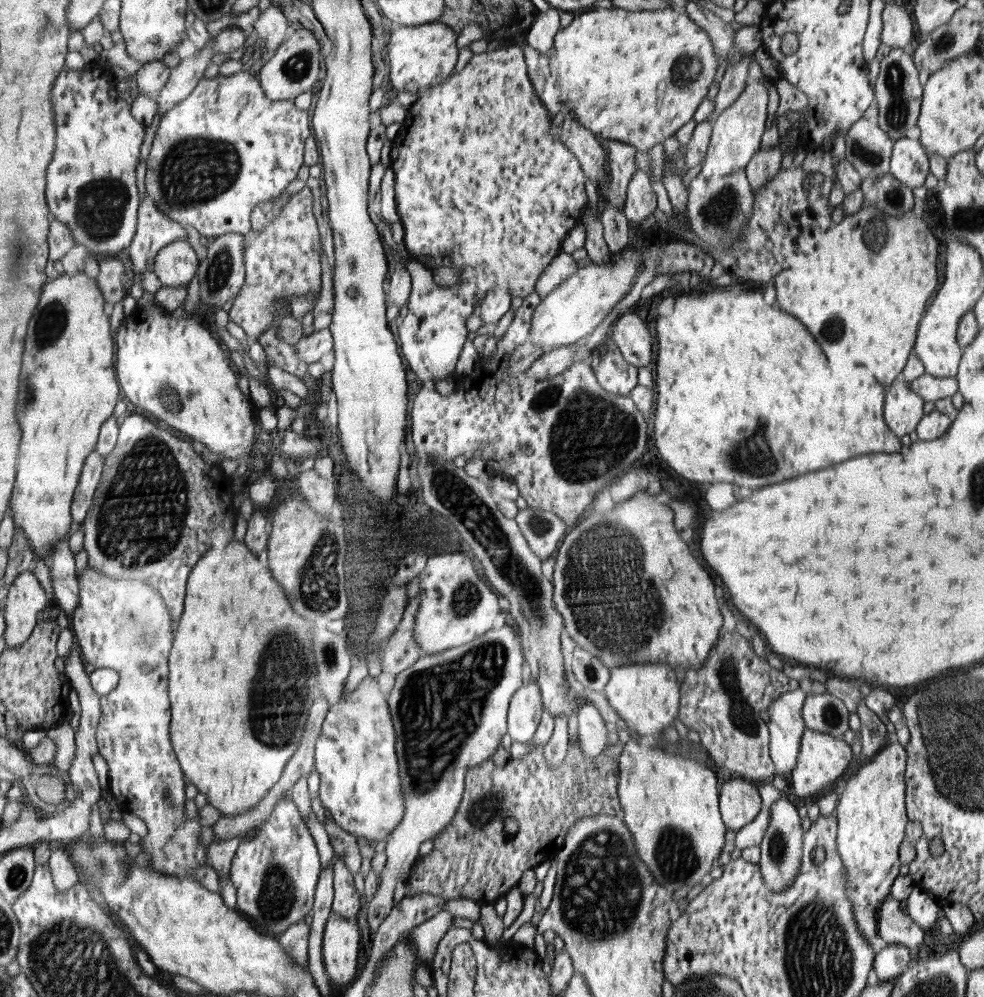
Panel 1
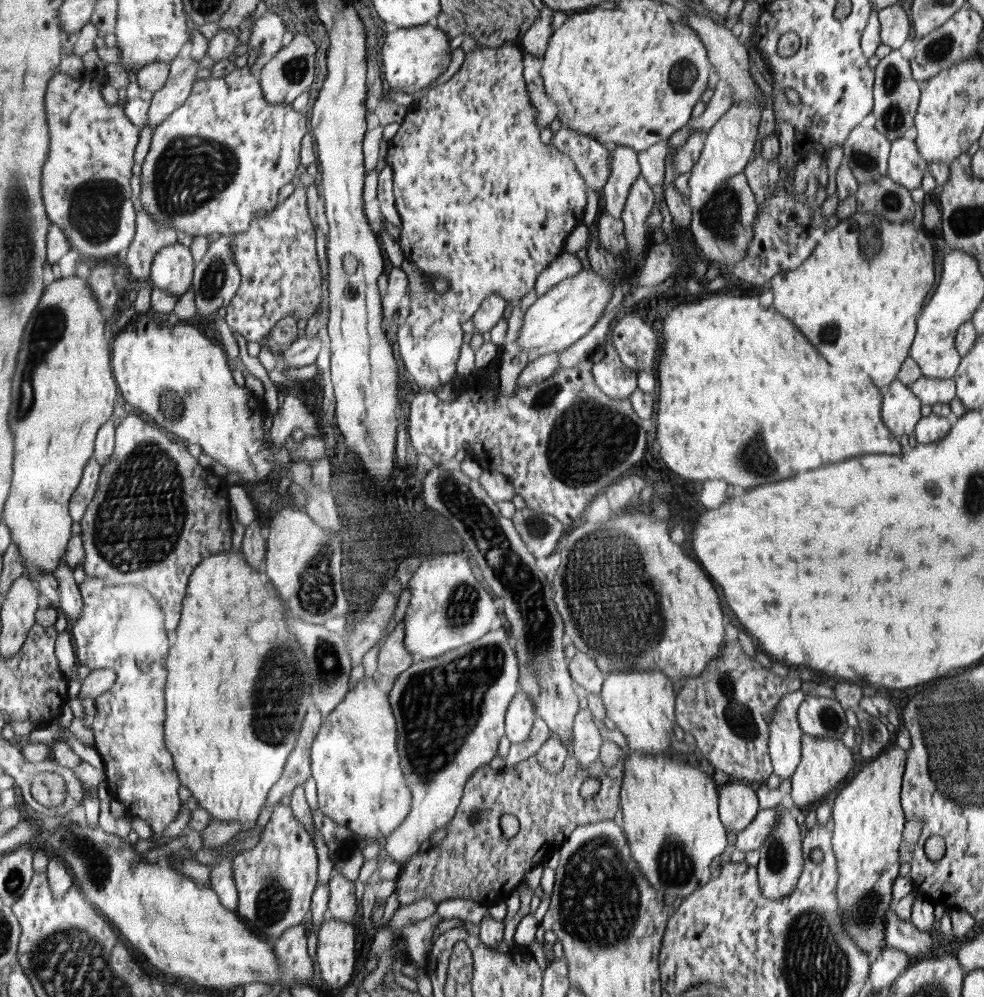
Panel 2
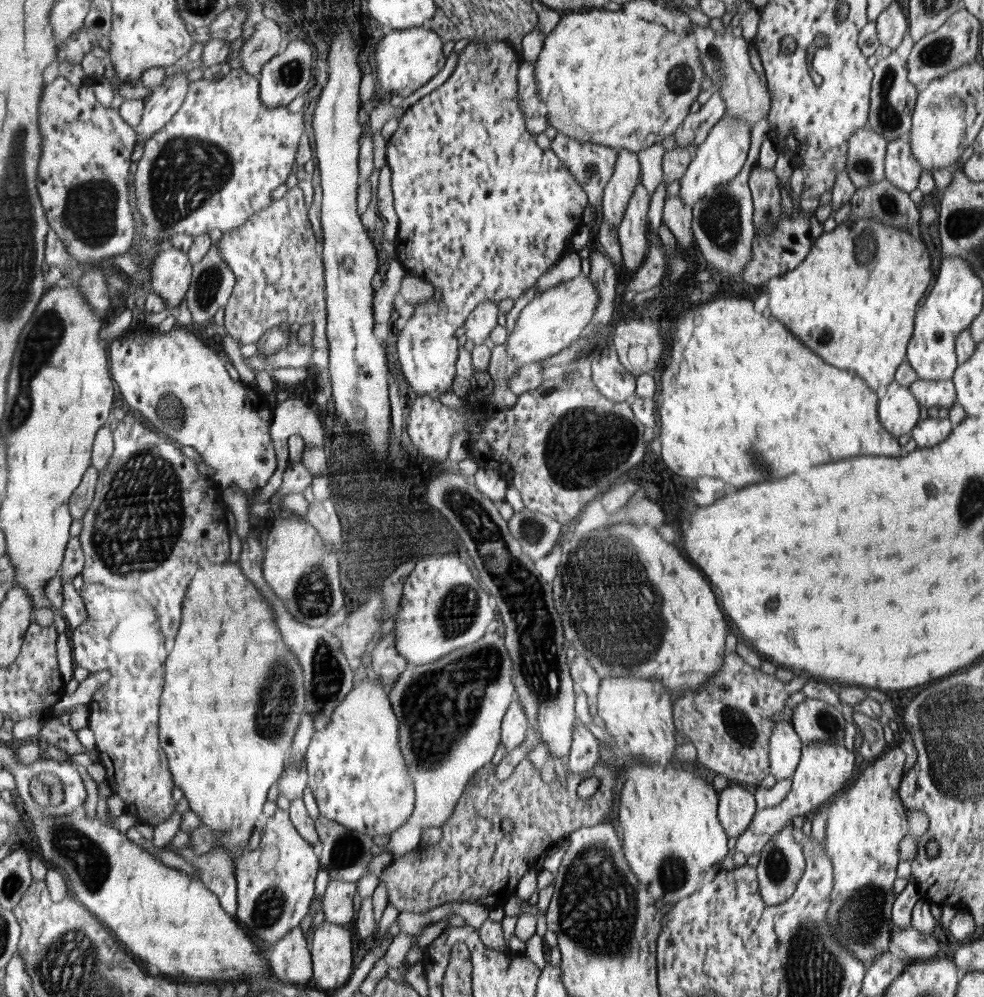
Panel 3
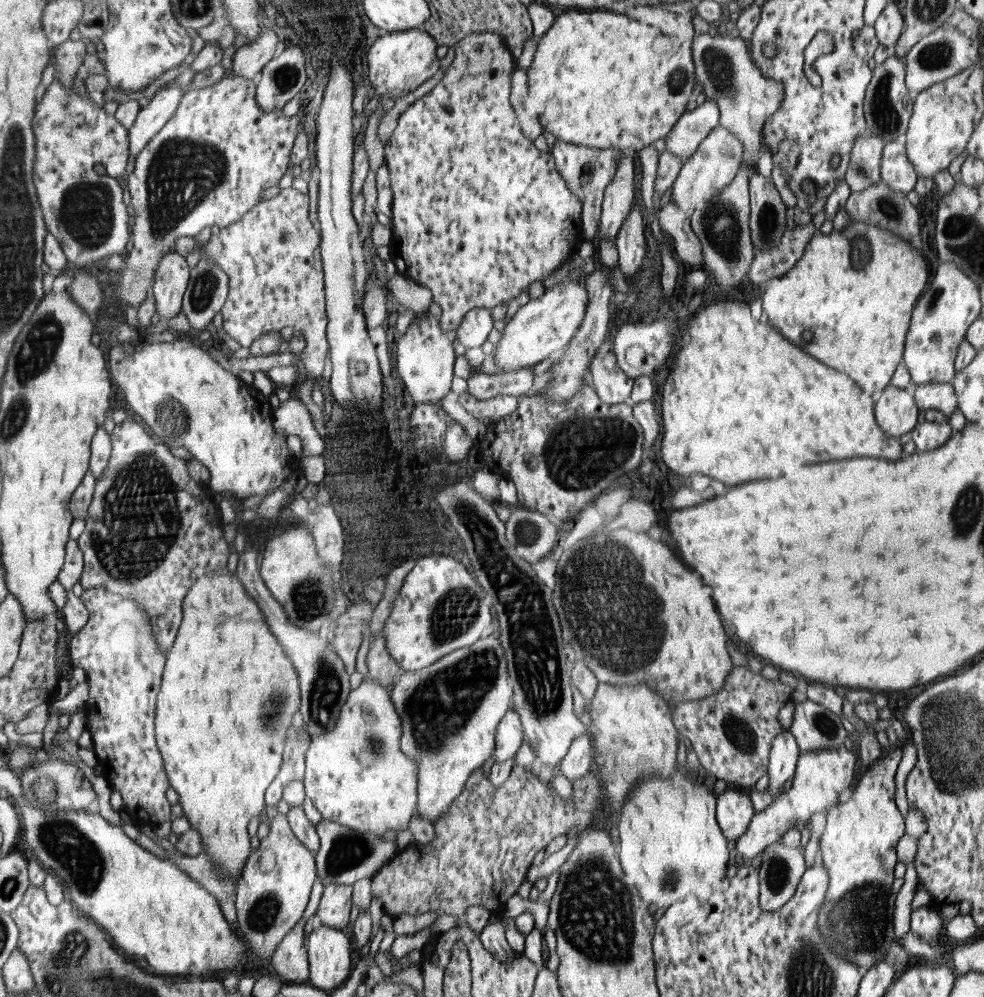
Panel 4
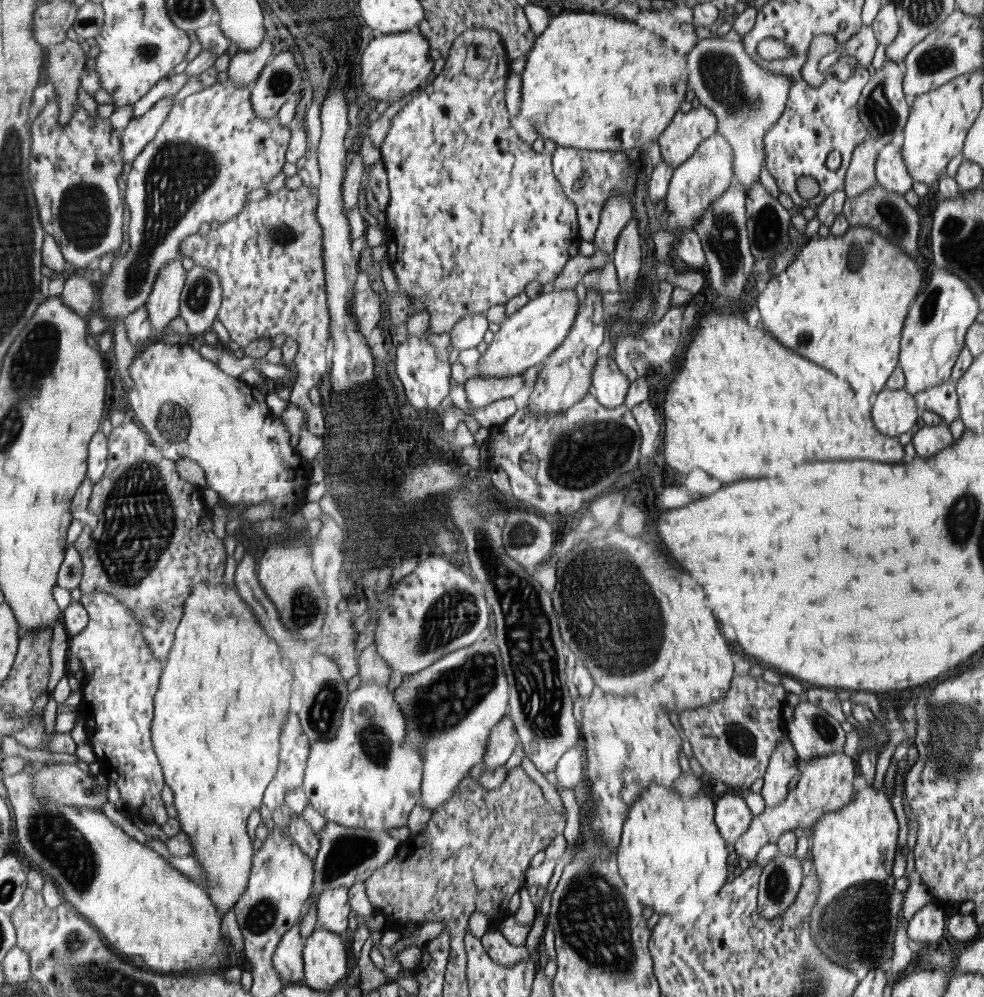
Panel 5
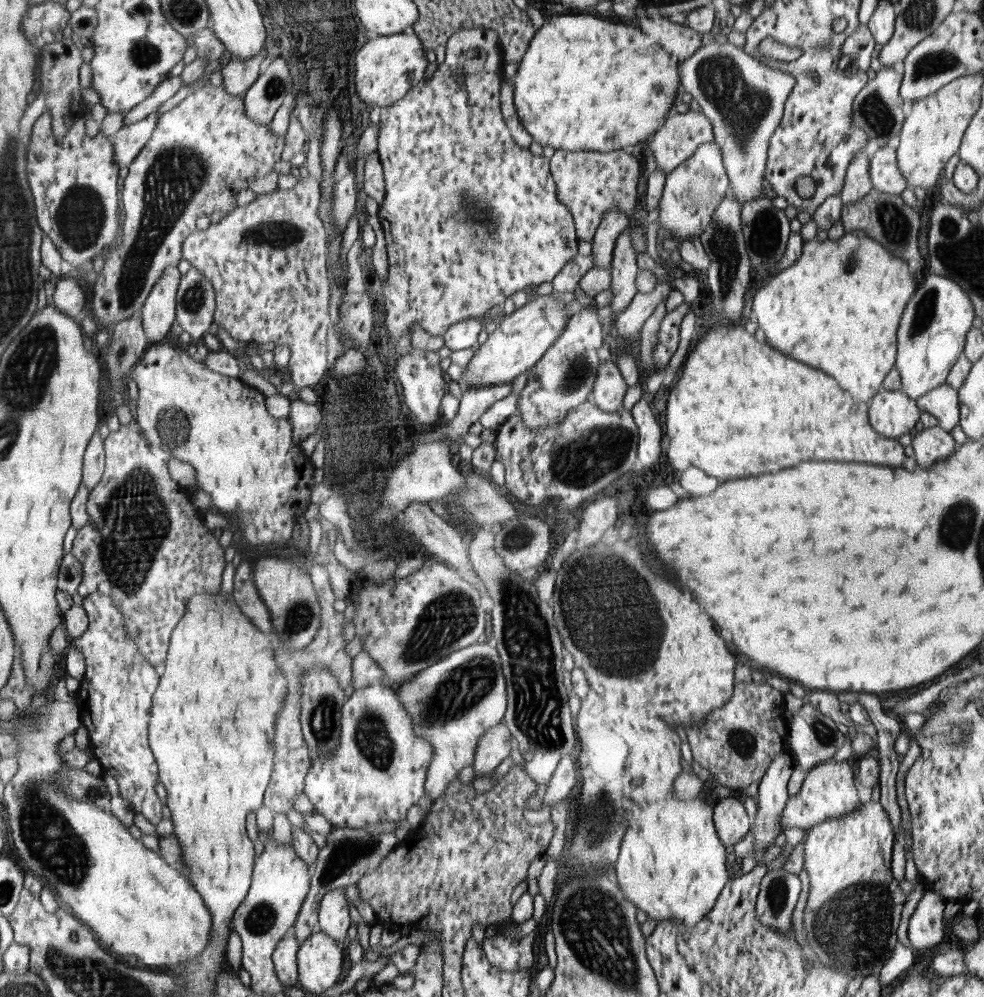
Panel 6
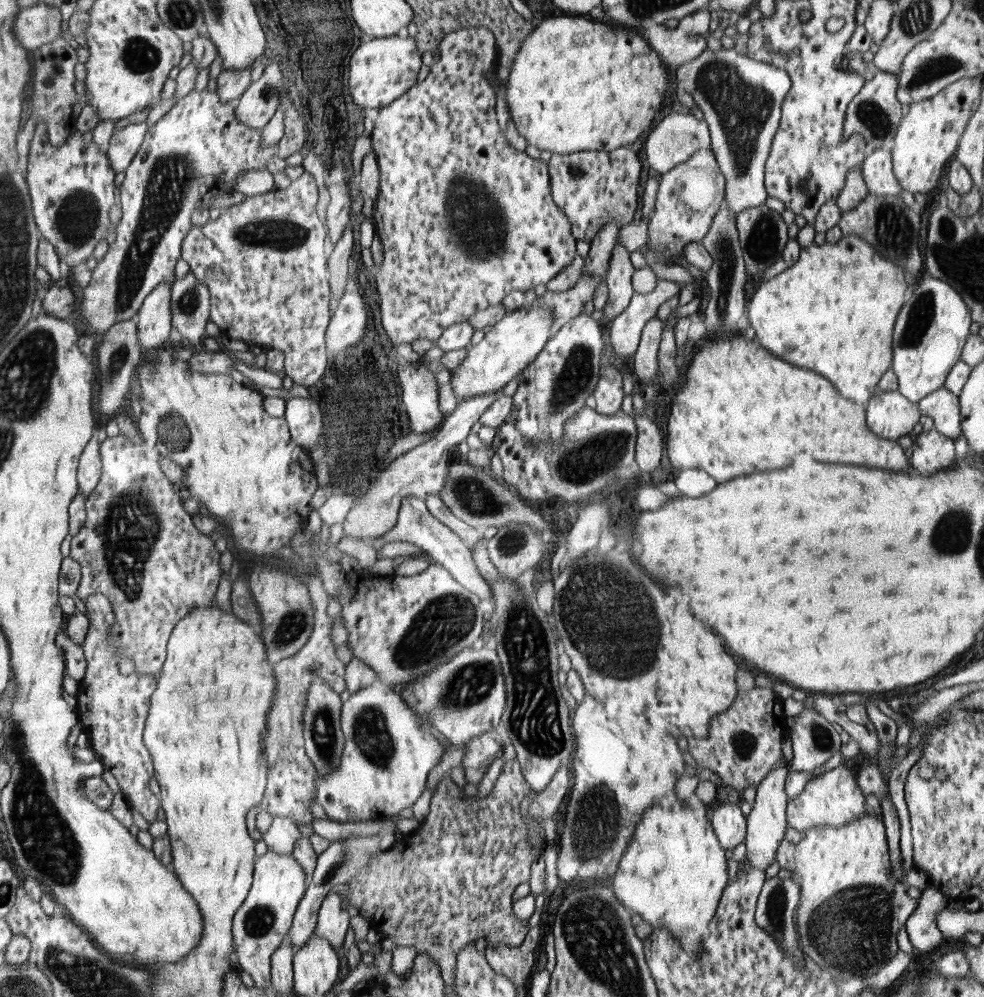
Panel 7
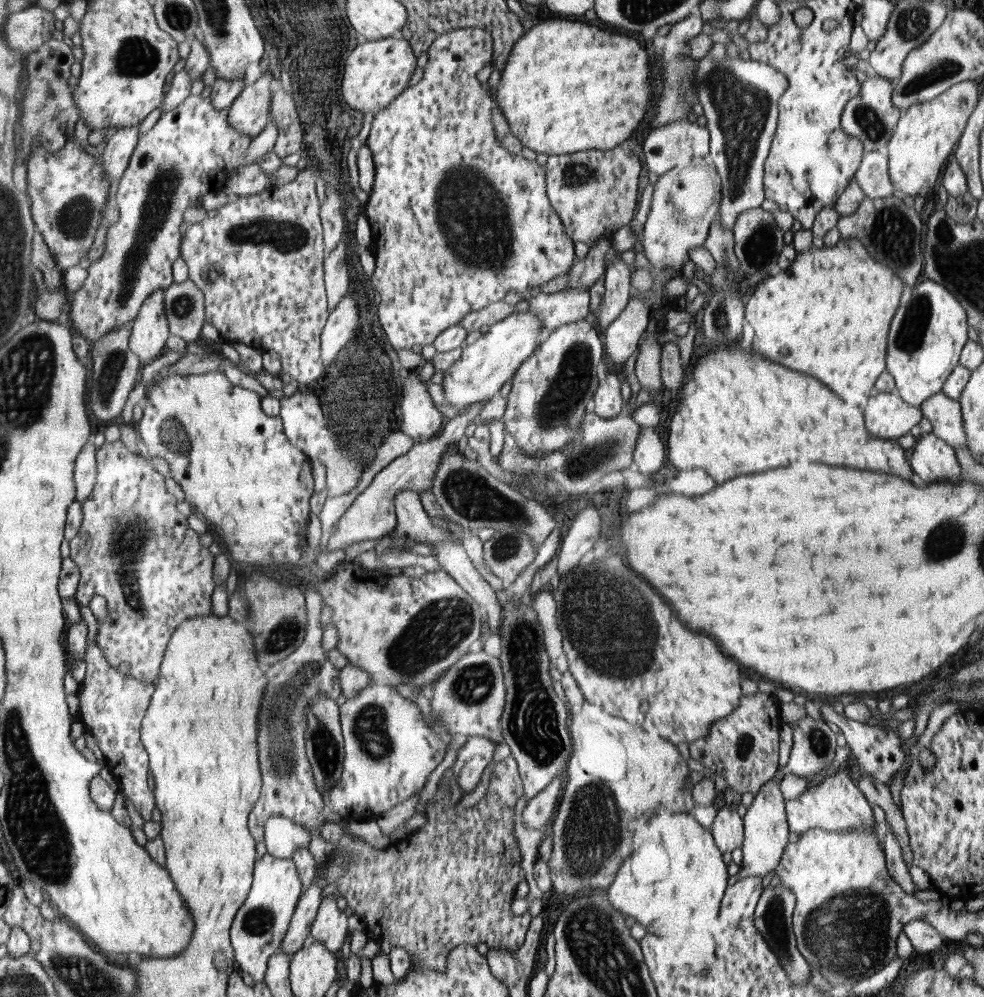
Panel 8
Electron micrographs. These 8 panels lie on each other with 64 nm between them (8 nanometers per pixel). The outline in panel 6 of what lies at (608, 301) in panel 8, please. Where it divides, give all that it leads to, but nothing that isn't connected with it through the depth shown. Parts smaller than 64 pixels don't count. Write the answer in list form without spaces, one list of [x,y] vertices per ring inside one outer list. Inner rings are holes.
[[[628,230],[620,233],[611,261],[611,289],[614,298],[609,307],[612,309],[613,316],[626,309],[637,293],[636,275],[639,272],[636,264],[637,254],[638,252],[632,247]]]

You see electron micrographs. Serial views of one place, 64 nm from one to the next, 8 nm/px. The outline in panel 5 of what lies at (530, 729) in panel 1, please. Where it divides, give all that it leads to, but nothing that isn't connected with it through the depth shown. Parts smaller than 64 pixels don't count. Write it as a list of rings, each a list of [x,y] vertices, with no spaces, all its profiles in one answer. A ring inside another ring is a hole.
[[[509,716],[490,732],[485,755],[482,758],[484,771],[495,770],[494,768],[503,766],[507,762],[514,752],[518,736]]]

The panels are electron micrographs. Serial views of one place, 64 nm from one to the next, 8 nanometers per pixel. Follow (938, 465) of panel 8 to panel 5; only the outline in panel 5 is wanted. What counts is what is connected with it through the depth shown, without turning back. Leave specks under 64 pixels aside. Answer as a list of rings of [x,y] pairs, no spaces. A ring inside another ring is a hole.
[[[946,424],[924,425],[921,429],[913,430],[911,440],[917,456],[920,458],[930,458],[942,452],[944,448],[952,446],[954,438],[950,433],[950,428]]]

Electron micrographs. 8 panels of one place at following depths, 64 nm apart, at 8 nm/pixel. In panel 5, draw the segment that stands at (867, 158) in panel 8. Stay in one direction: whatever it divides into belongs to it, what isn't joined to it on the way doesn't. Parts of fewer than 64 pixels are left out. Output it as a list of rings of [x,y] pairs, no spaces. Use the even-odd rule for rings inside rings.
[[[894,137],[890,144],[885,144],[876,157],[877,185],[886,188],[890,192],[904,195],[912,189],[912,176],[906,170],[904,158],[902,158],[902,137]]]

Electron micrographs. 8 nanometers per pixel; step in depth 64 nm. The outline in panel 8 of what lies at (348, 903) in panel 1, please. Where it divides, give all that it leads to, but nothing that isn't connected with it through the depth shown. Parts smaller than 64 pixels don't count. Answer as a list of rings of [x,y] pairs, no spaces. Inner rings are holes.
[[[334,894],[323,897],[310,929],[310,940],[324,944],[330,952],[336,952],[344,944],[346,936],[348,915],[340,910]]]

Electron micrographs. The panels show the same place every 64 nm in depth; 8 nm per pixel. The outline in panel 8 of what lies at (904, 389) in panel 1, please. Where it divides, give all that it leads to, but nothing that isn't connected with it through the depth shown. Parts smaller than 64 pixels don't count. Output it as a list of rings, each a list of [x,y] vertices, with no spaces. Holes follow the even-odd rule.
[[[895,391],[870,394],[862,410],[866,430],[886,440],[896,440],[908,434],[923,417],[920,407],[906,404]]]

